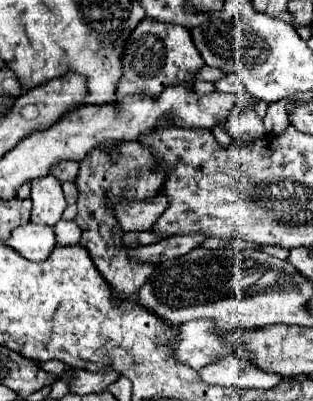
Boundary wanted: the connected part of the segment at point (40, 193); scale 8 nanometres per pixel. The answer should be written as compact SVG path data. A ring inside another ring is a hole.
M43 176L31 180L31 222L55 226L61 220L63 210L67 208L67 200L63 196L61 184L55 176Z

